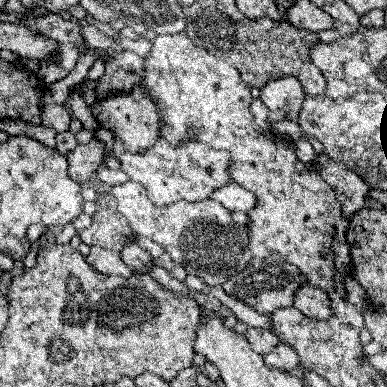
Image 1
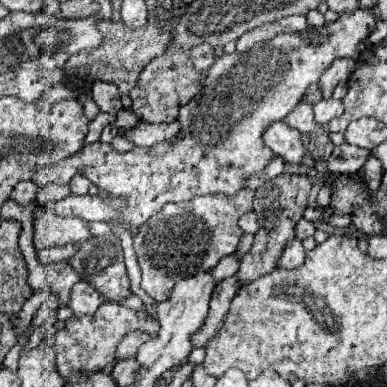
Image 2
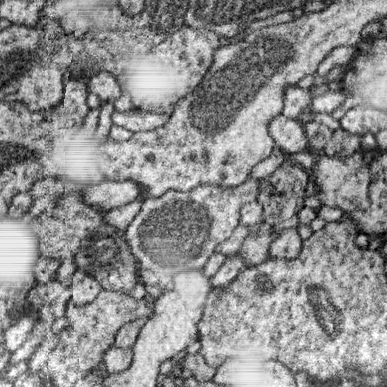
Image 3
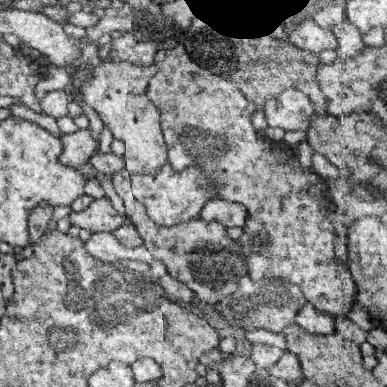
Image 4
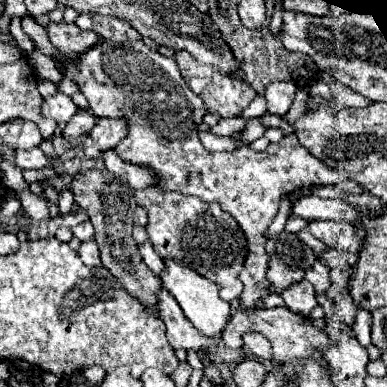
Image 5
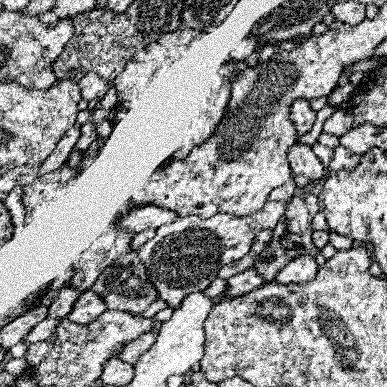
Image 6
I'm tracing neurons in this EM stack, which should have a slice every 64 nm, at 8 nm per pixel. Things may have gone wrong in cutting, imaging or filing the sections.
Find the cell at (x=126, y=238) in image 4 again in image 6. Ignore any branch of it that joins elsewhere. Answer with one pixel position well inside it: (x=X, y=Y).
(x=247, y=281)

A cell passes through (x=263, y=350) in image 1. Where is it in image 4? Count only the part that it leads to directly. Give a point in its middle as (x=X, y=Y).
(x=263, y=356)

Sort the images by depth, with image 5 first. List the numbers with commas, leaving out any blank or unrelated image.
5, 2, 3, 6, 1, 4

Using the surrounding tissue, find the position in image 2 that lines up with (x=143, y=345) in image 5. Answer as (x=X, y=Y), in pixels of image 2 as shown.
(x=243, y=345)

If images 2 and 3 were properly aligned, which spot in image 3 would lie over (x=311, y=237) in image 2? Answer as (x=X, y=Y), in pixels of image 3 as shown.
(x=311, y=226)

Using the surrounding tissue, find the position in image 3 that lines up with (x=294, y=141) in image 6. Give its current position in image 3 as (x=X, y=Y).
(x=280, y=117)

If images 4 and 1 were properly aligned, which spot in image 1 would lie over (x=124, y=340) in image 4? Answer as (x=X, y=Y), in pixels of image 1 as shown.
(x=126, y=356)

